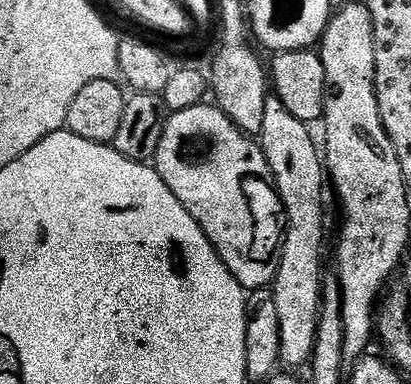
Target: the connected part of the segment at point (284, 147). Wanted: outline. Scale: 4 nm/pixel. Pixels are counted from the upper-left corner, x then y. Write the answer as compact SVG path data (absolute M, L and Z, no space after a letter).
M269 96L266 100L266 116L262 120L262 132L258 135L258 141L264 150L266 160L270 164L270 172L272 180L276 183L276 190L280 194L280 199L284 205L284 242L280 246L280 266L276 270L276 281L272 283L270 289L274 296L274 305L278 307L278 328L282 332L282 348L280 349L280 366L284 368L292 368L288 366L304 366L307 367L312 360L314 352L314 340L316 339L316 329L318 328L318 320L320 319L320 299L322 297L322 269L320 270L320 257L324 254L324 186L326 190L326 166L322 161L322 150L312 139L309 123L298 120L298 116L290 116L290 111L286 109L286 104L282 104L282 100L278 100L274 96Z

